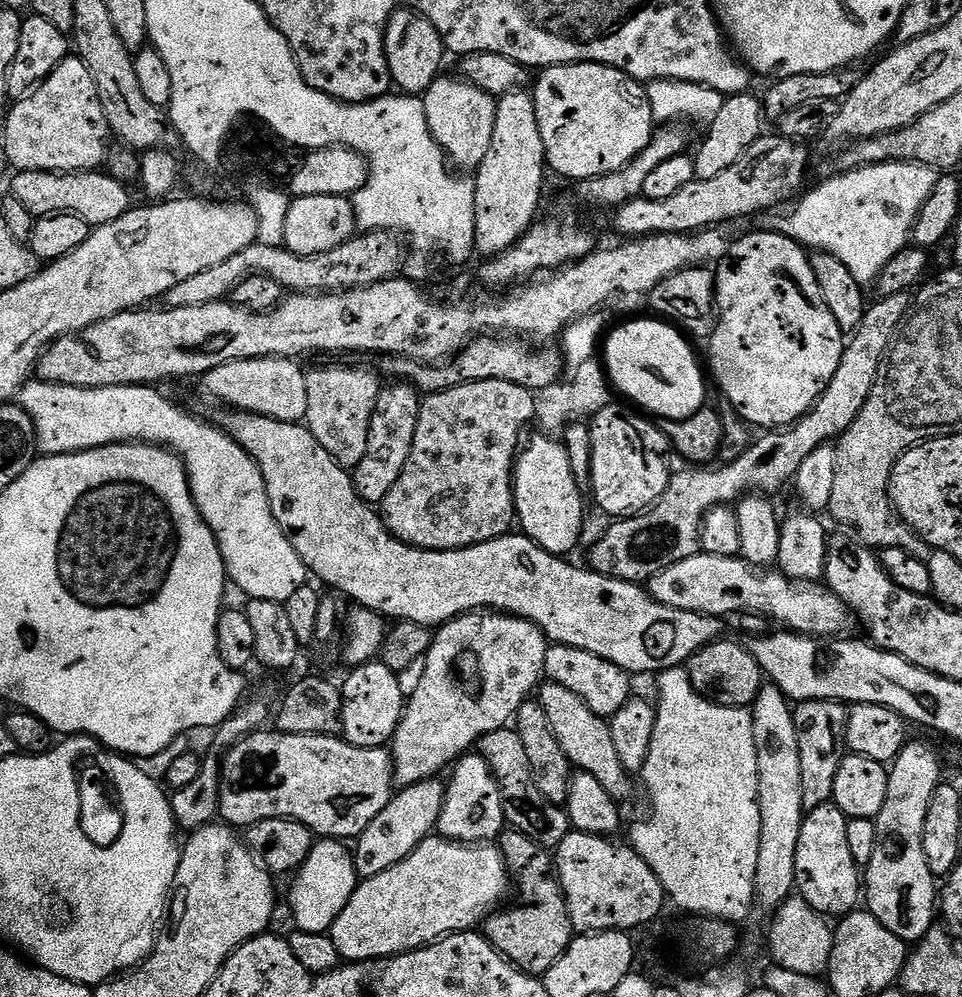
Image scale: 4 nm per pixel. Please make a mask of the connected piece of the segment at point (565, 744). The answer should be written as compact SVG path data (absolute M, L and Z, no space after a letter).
M551 682L539 685L538 699L542 710L546 710L546 718L550 718L550 730L554 730L554 738L558 738L558 746L566 750L566 758L573 769L594 774L606 790L618 802L632 792L633 777L624 769L618 758L618 750L614 750L614 738L610 738L610 723L605 717L594 714L578 694L566 690L566 686L558 686Z

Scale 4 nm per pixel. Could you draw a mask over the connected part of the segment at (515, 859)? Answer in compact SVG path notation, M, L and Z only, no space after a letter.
M515 830L501 832L498 847L508 867L516 901L509 908L501 907L487 917L482 924L482 935L514 967L540 978L558 962L558 958L562 958L574 938L564 891L556 877L554 856L543 844Z

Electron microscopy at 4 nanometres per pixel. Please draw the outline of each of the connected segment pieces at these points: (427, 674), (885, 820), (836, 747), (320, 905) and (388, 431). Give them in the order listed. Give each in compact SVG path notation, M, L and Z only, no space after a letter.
M469 614L460 616L456 620L451 620L449 624L441 624L435 629L432 637L432 645L428 655L422 661L424 673L420 676L420 681L416 684L416 689L411 689L404 705L404 717L400 720L398 730L394 734L390 745L390 755L392 757L392 774L395 783L400 786L417 784L423 780L430 780L441 775L440 771L444 767L455 765L461 756L465 755L481 738L490 734L490 730L507 728L513 723L516 711L522 707L525 700L529 699L537 691L538 685L544 676L544 663L546 662L546 650L550 647L550 641L545 636L544 631L537 624L532 624L528 620L523 620L517 616L506 616L503 614Z
M915 740L904 745L898 758L888 768L886 802L875 819L878 846L874 846L874 858L870 858L862 876L866 885L867 911L878 918L878 922L882 922L890 934L905 942L919 942L938 920L938 880L932 875L930 866L926 866L926 850L922 850L922 826L926 822L926 810L930 810L930 798L934 798L934 790L938 790L942 783L940 756L930 745Z
M801 700L795 705L792 717L798 730L798 750L802 754L802 806L811 810L829 803L834 794L834 777L846 755L846 718L848 708L838 700Z
M331 838L317 839L306 862L302 862L302 866L296 869L291 880L292 889L288 892L288 908L292 911L295 927L299 931L310 934L331 933L338 914L346 910L346 902L350 902L358 883L349 845Z
M392 382L389 386L381 387L378 394L376 409L370 422L370 438L366 442L366 458L354 470L356 482L356 493L373 506L383 505L386 494L394 490L394 482L400 480L402 470L410 458L410 446L414 446L414 430L418 430L418 414L422 403L422 396L417 389L413 388L408 382Z

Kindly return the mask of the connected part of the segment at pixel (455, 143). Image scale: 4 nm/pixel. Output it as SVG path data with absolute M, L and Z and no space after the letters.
M437 76L422 94L426 122L430 126L430 134L457 169L475 170L480 167L482 158L486 158L486 150L490 150L490 142L494 138L497 97L486 94L486 90L469 84L463 78L453 76Z

